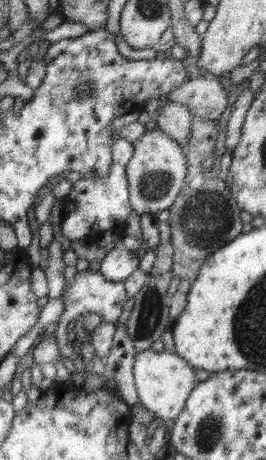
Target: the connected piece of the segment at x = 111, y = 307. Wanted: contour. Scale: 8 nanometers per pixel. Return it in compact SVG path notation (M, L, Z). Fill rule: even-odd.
M89 268L86 271L77 272L72 280L66 281L61 299L63 299L65 312L63 312L63 316L61 316L57 325L51 329L51 333L55 340L59 340L59 346L67 346L68 344L63 344L63 338L65 338L63 334L65 334L68 324L72 320L75 320L80 314L93 312L98 314L102 323L117 325L117 320L121 320L123 305L128 300L128 296L124 283L107 280L100 271L95 272Z

